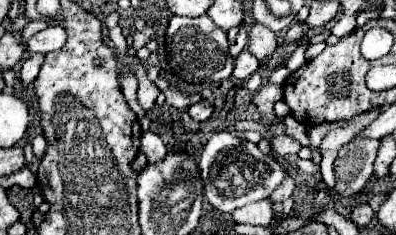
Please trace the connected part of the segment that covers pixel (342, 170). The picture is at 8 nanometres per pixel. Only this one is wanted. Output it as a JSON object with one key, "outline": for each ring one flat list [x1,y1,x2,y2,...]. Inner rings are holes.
{"outline":[[358,139,340,149,334,161,334,169,336,169,334,171,336,185,332,187,334,193,342,197,350,197,364,189,364,185,374,173,372,163,376,159,378,145,380,143,376,139]]}

